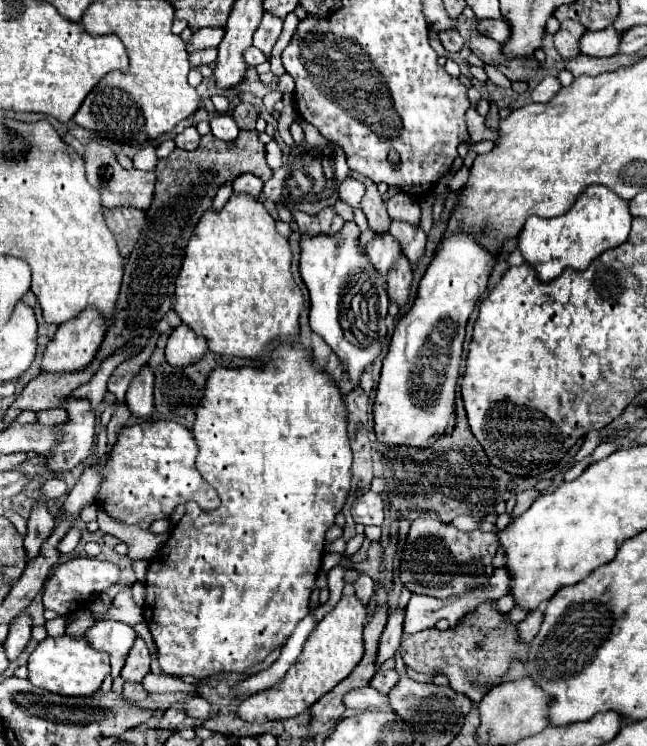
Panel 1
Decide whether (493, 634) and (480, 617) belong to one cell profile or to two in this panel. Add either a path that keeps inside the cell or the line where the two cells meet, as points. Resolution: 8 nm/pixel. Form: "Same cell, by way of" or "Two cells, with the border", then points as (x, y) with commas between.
Same cell, by way of (492, 634)

